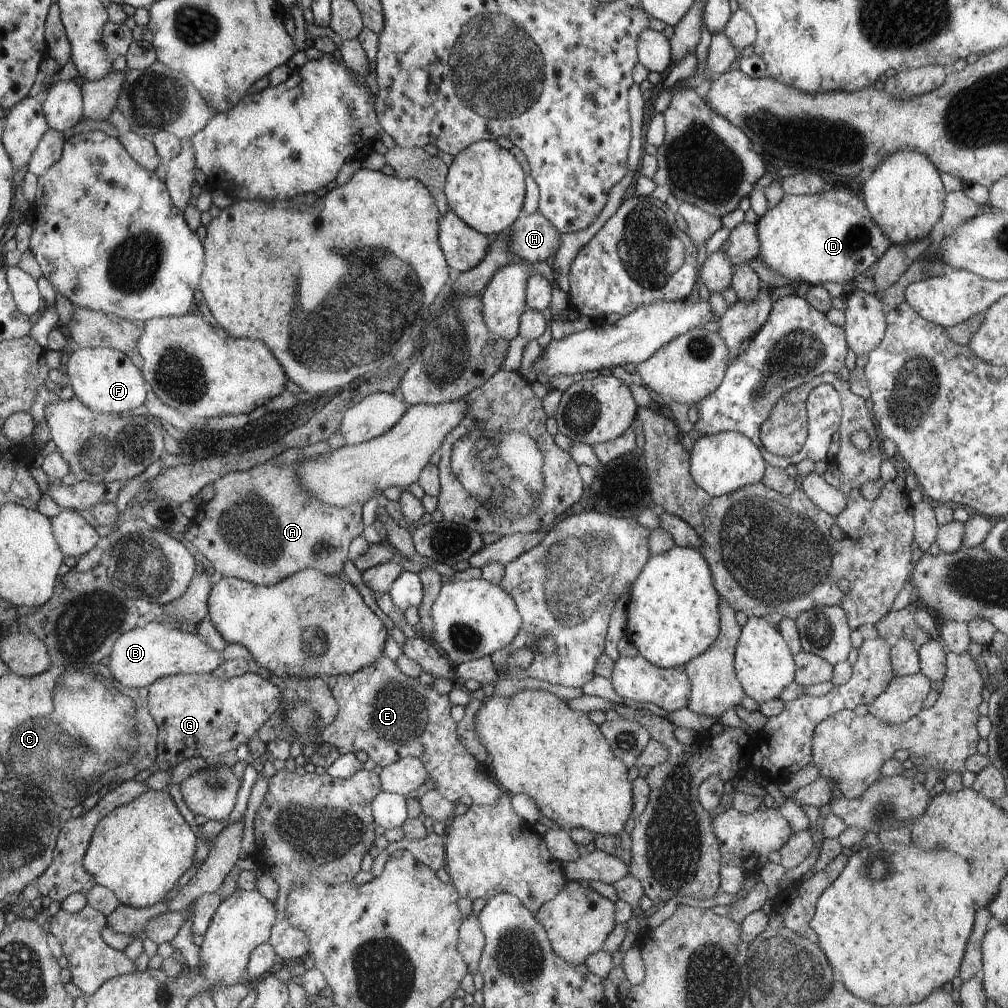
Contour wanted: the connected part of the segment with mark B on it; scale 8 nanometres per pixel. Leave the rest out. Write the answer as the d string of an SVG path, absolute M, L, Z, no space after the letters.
M147 622L124 633L115 641L110 658L108 667L114 678L125 687L134 688L150 686L167 676L208 674L225 661L221 652L204 644L200 636L182 632L181 627L167 622Z

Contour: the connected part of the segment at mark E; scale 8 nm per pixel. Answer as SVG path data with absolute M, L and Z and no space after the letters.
M384 656L384 658L379 658L378 661L374 662L374 664L371 664L370 666L365 666L356 674L340 674L340 676L337 676L336 680L336 686L332 688L331 693L334 695L334 698L336 698L338 712L336 715L336 720L334 720L332 724L325 726L324 730L322 730L320 734L324 743L334 746L334 748L338 750L338 754L341 755L345 755L346 753L366 752L369 758L372 758L372 760L374 760L378 766L382 767L390 766L404 757L418 758L418 760L424 764L424 768L426 768L429 778L434 782L434 790L438 790L438 792L440 792L444 798L450 800L450 802L456 802L460 800L462 796L470 796L473 804L484 806L488 804L488 806L496 806L496 802L500 800L500 796L502 796L502 792L504 790L492 778L486 778L484 776L484 773L481 772L482 764L479 763L459 741L456 730L458 723L452 720L451 708L453 707L453 704L450 703L448 694L438 694L433 685L422 684L422 682L420 682L418 679L413 679L411 676L404 674L398 663L396 661L392 661L387 656Z

